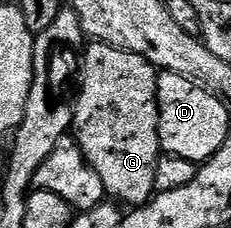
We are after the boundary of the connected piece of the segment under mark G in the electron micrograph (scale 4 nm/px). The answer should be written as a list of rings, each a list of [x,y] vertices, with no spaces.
[[[90,42],[85,45],[85,52],[82,89],[78,100],[73,101],[73,139],[92,170],[100,174],[107,197],[130,204],[126,206],[147,204],[156,192],[156,162],[160,155],[158,72],[140,54],[116,46]]]

